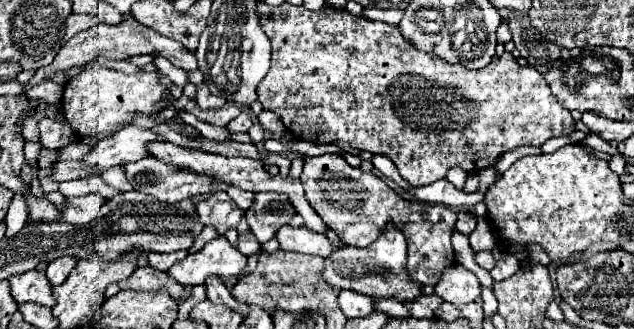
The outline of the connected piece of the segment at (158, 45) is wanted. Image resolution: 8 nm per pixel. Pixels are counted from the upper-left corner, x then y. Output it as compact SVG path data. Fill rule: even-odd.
M128 18L116 26L110 26L110 24L96 24L94 28L88 28L80 34L76 34L74 38L70 38L62 48L60 52L56 54L54 62L48 66L48 68L40 68L36 72L36 76L26 84L26 88L34 86L34 84L40 84L46 80L48 74L54 74L54 72L60 72L60 70L68 70L68 68L74 68L74 66L84 66L86 62L94 60L96 56L104 56L108 60L124 60L124 58L130 58L130 56L136 56L136 54L150 54L150 56L162 56L166 60L170 60L174 66L178 68L184 68L184 70L196 70L198 68L198 60L194 56L194 52L190 52L188 48L184 48L180 42L172 40L172 38L166 38L154 30L148 30L146 26L140 26L136 22L136 18Z

